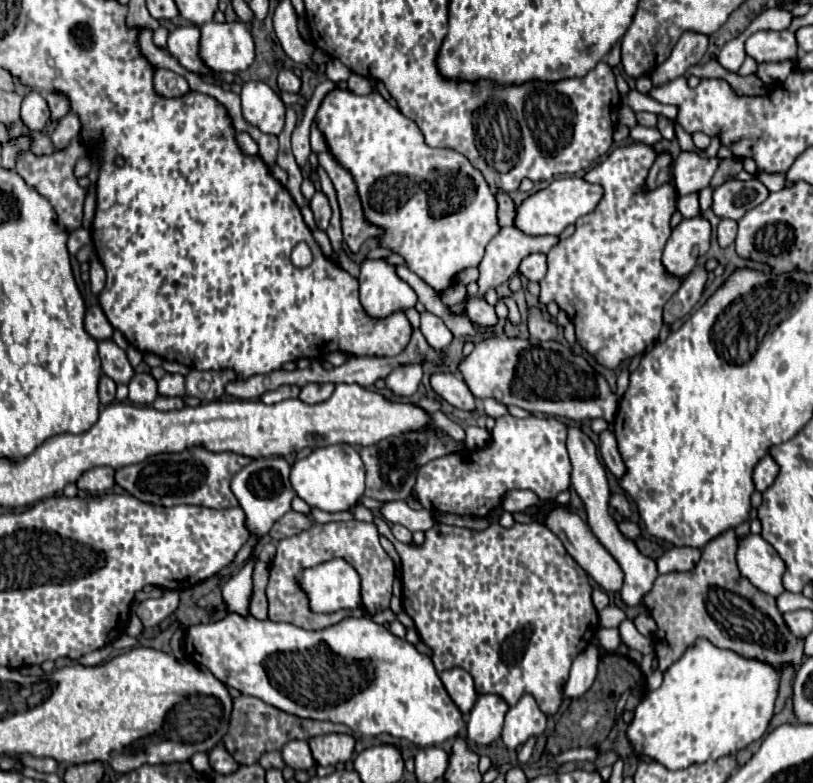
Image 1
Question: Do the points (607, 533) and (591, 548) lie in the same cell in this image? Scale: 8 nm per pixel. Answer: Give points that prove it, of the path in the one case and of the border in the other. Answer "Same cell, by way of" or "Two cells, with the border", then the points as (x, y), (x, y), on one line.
Two cells, with the border (587, 522), (590, 530), (592, 530), (592, 534), (596, 536), (596, 540), (608, 550), (624, 573), (624, 583), (620, 592)

